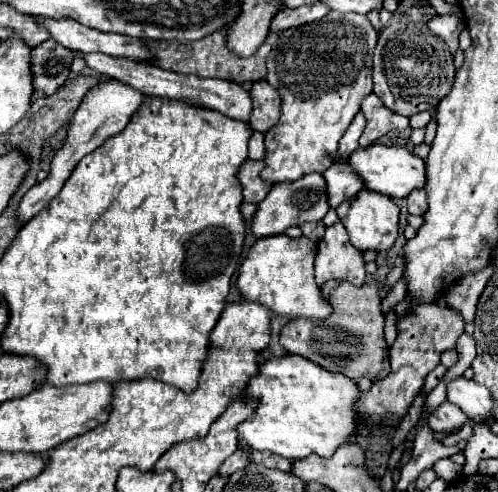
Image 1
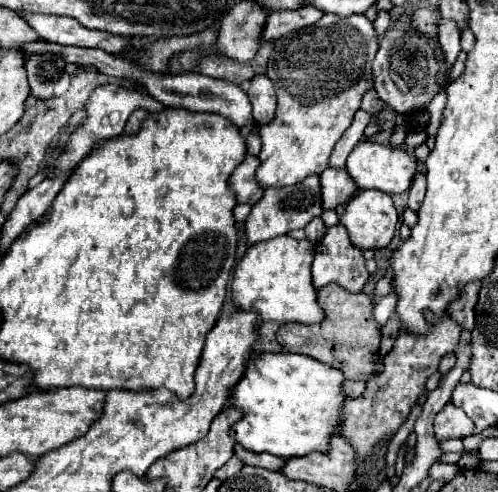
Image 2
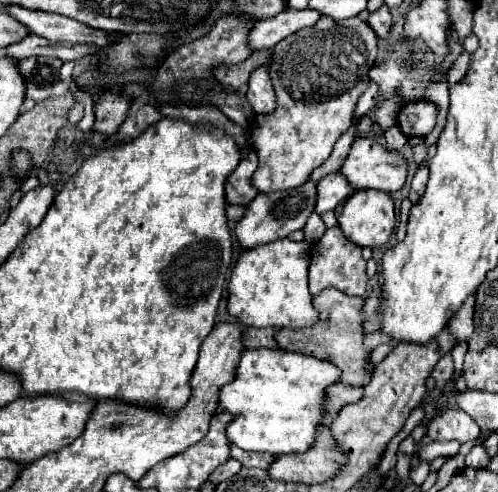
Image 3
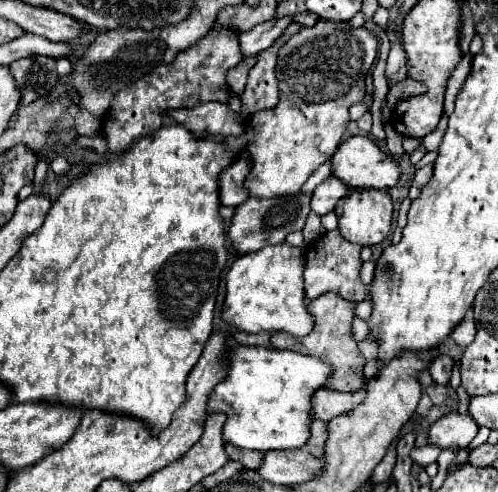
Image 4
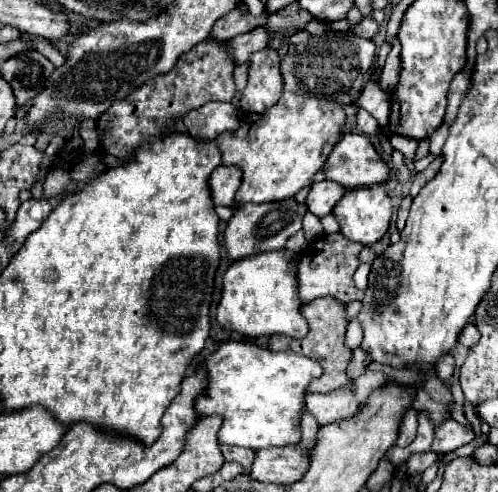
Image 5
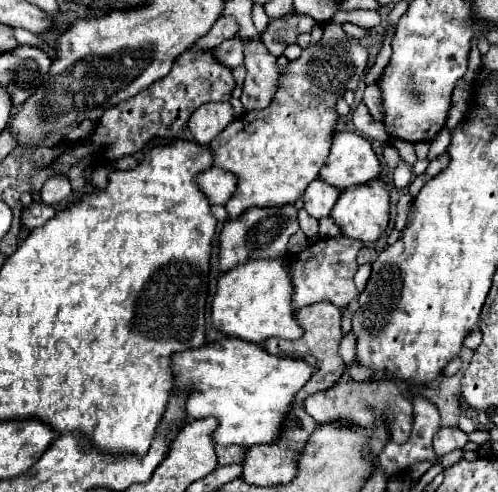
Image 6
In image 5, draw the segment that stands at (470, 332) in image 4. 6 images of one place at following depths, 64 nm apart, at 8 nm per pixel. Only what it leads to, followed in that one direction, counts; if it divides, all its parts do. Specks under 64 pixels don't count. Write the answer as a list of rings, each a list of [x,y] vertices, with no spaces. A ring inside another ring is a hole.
[[[468,324],[468,326],[464,328],[464,332],[462,332],[462,336],[460,336],[458,342],[460,342],[462,346],[466,346],[466,348],[472,348],[472,346],[478,344],[478,340],[480,340],[478,328],[476,328],[474,324]]]

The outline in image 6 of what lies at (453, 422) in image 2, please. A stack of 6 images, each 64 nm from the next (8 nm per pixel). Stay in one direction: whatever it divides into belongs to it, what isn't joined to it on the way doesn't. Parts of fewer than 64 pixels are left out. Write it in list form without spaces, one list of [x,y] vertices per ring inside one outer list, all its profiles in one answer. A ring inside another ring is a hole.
[[[440,428],[434,436],[434,452],[438,458],[450,454],[456,448],[464,448],[468,436],[460,428]]]

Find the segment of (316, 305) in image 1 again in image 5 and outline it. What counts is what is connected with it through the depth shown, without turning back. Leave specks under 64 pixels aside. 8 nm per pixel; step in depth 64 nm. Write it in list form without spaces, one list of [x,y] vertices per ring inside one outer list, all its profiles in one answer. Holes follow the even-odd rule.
[[[282,248],[280,252],[266,252],[264,256],[250,256],[232,264],[222,280],[222,296],[216,308],[216,320],[222,328],[230,332],[238,332],[250,340],[260,336],[284,334],[290,338],[304,338],[308,334],[308,324],[300,316],[300,302],[296,300],[296,260],[298,254]]]

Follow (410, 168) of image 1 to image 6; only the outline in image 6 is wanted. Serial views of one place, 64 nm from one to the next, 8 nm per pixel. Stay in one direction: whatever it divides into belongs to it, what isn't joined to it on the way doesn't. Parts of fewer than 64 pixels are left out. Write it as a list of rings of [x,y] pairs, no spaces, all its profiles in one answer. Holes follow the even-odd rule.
[[[336,132],[332,136],[330,156],[320,170],[320,180],[344,190],[354,184],[366,184],[378,174],[380,162],[366,138],[356,132]]]

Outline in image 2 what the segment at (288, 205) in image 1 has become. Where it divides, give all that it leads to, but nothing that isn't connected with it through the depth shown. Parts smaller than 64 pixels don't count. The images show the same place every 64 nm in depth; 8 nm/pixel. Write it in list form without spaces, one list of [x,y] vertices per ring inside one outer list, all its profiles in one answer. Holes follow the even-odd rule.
[[[308,176],[300,184],[292,188],[268,188],[264,190],[264,196],[252,206],[252,212],[248,214],[244,222],[244,236],[248,244],[258,244],[272,240],[276,236],[284,236],[290,230],[304,228],[314,216],[320,216],[320,180],[318,176]]]

